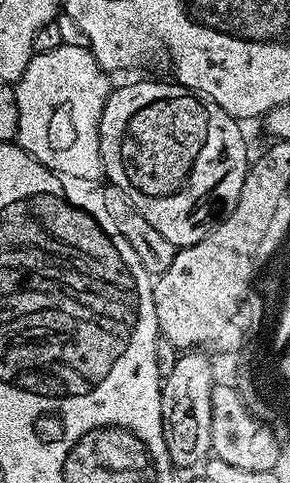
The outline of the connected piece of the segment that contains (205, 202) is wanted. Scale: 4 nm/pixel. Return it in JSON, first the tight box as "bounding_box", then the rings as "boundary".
{"bounding_box":[99,80,249,249],"boundary":[[[139,80],[136,84],[123,84],[114,89],[105,102],[105,110],[99,119],[99,149],[103,159],[103,171],[106,179],[119,187],[129,198],[131,205],[150,222],[159,233],[165,234],[169,242],[173,242],[176,249],[188,248],[205,234],[209,234],[221,223],[228,214],[237,206],[237,198],[241,198],[241,186],[245,186],[245,178],[249,167],[249,156],[247,160],[247,140],[243,137],[240,121],[235,120],[221,106],[217,106],[213,101],[208,100],[198,94],[188,94],[186,91],[179,90],[176,96],[167,96],[167,88],[163,84],[147,84]]]}

